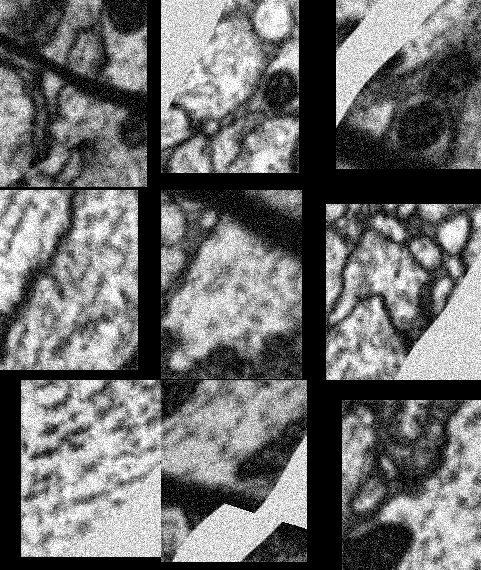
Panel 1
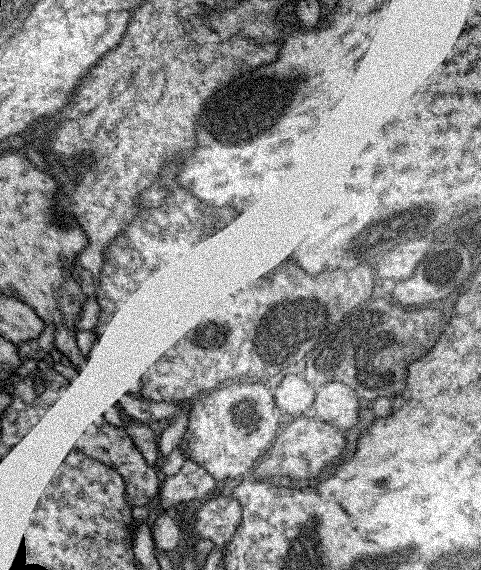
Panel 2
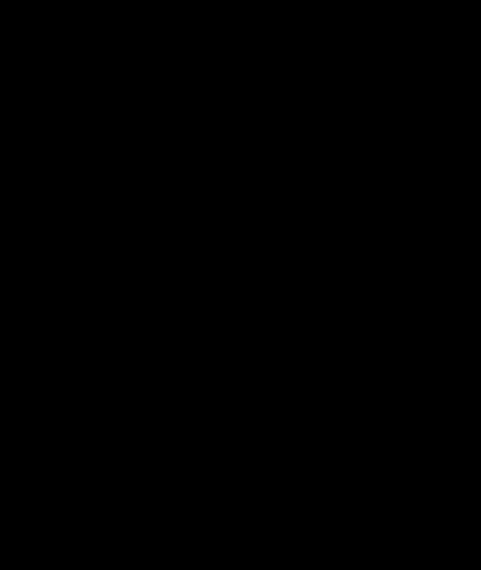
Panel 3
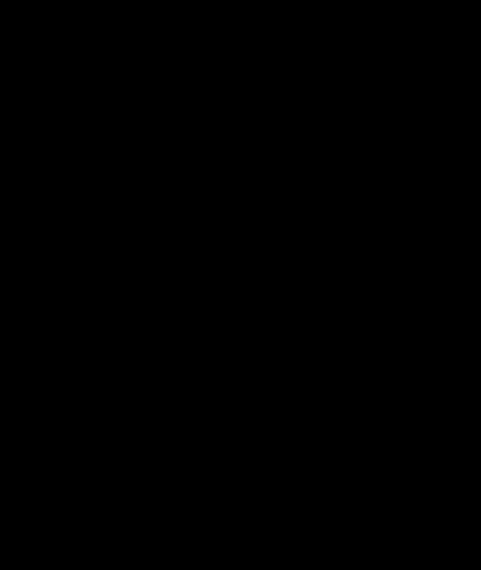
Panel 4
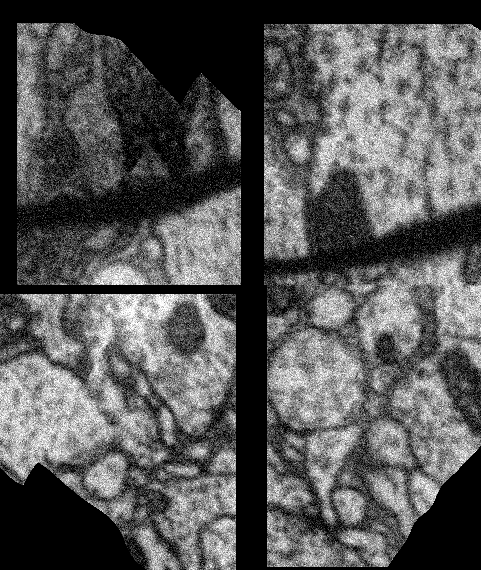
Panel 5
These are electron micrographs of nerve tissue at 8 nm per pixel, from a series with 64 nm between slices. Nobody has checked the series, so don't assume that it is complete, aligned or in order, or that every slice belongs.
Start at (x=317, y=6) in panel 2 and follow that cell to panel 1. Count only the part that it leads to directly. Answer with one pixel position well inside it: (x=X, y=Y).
(x=370, y=496)

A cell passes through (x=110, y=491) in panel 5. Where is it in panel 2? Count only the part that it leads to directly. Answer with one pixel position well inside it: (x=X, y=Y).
(x=14, y=320)

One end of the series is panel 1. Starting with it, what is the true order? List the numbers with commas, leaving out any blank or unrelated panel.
1, 5, 2

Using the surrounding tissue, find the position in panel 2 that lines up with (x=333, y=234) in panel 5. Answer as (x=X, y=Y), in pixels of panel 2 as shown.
(x=254, y=97)

